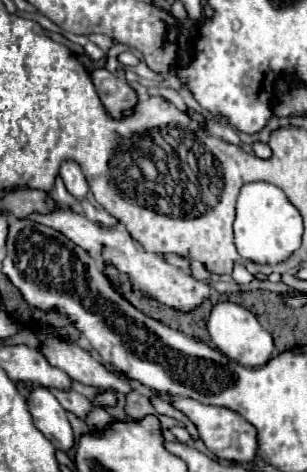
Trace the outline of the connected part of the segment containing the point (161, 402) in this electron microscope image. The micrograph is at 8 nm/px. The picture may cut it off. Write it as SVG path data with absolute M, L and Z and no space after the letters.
M156 394L156 396L152 396L152 398L150 398L150 404L154 406L156 414L162 414L162 416L174 418L174 420L178 420L180 424L186 424L186 422L188 422L188 418L186 418L186 416L184 416L180 410L176 410L176 408L172 406L172 402L170 402L166 396Z

